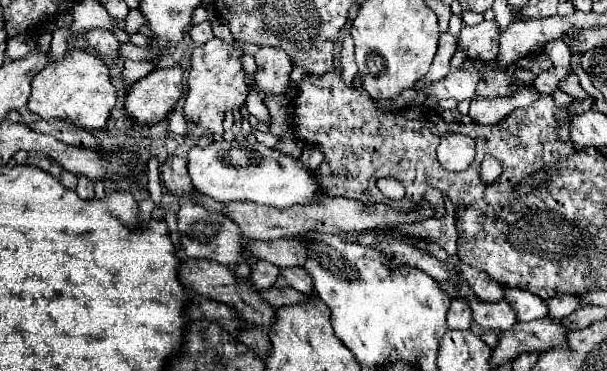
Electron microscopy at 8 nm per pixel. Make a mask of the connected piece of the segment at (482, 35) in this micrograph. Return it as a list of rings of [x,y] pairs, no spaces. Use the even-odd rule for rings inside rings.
[[[483,21],[473,27],[463,27],[457,39],[457,47],[467,53],[469,59],[495,59],[499,43],[499,29],[495,21]]]

